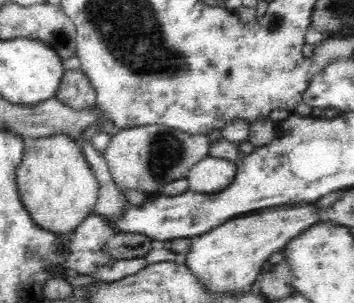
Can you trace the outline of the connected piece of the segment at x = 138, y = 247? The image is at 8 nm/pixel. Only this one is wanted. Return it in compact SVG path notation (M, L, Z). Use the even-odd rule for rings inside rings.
M118 232L115 237L111 237L109 241L103 245L103 250L117 259L137 259L144 257L153 249L156 242L149 239L147 236L133 232Z

